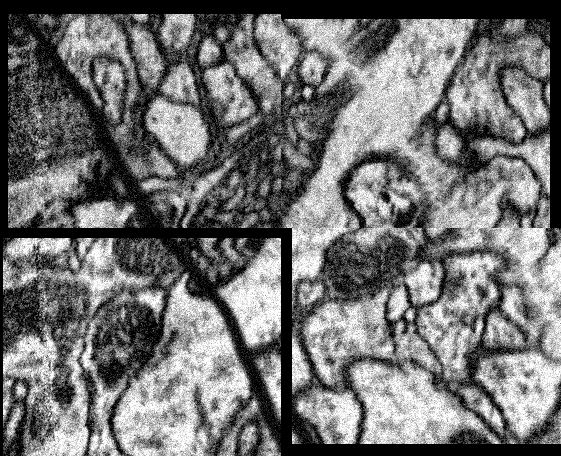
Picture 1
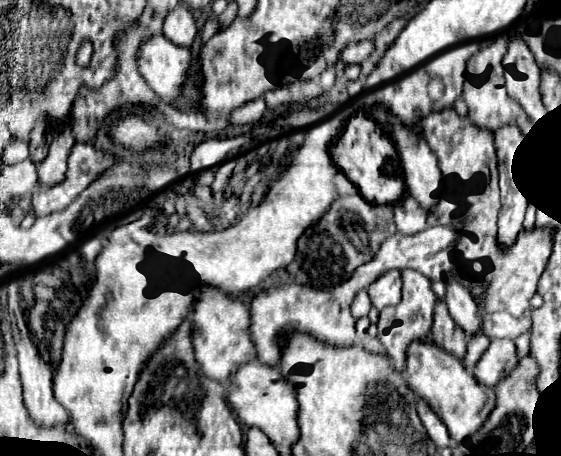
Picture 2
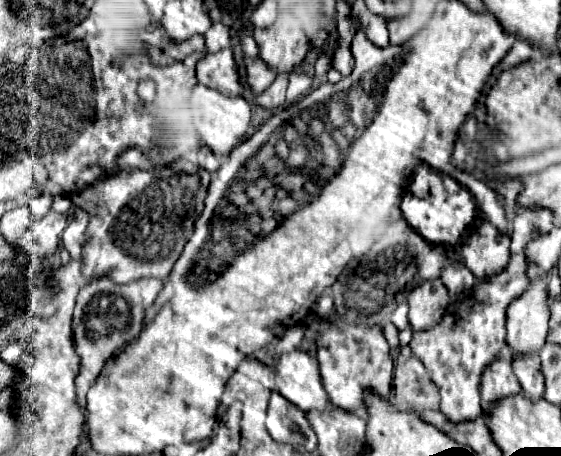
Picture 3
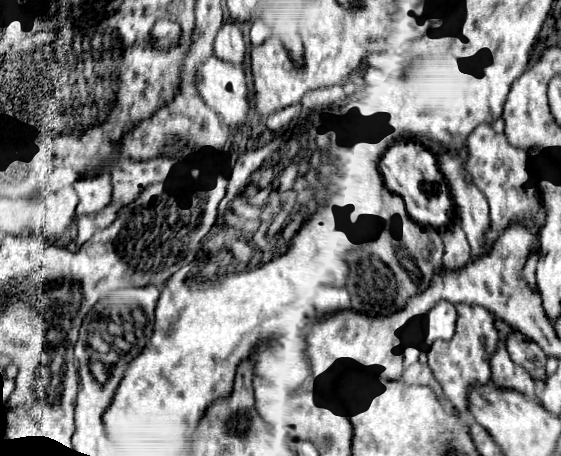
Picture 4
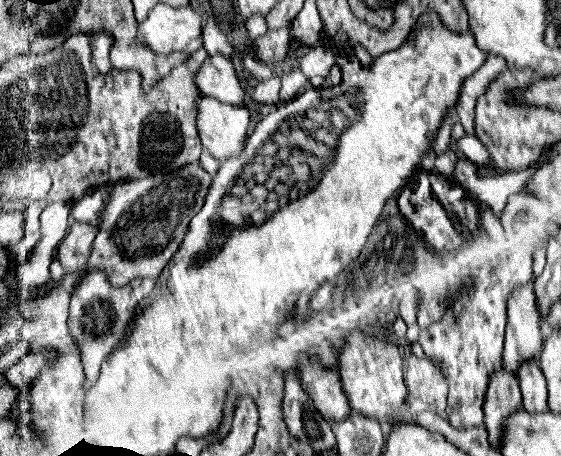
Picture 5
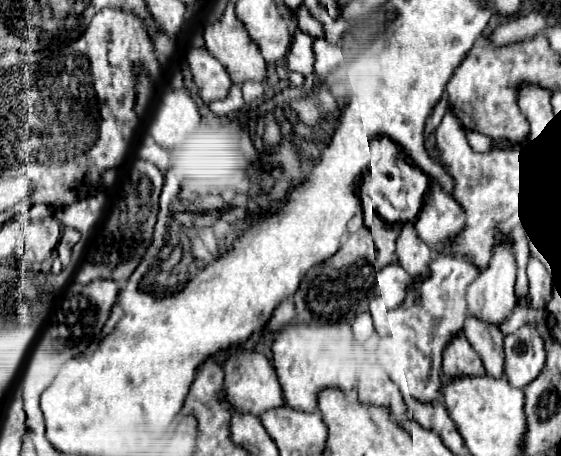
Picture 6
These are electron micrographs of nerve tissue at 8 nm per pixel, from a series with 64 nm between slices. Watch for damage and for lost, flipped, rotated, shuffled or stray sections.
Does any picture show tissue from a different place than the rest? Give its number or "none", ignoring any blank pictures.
none

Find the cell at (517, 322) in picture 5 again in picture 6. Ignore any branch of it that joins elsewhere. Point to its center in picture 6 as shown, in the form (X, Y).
(492, 299)

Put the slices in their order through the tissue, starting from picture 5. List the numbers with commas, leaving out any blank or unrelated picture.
5, 3, 6, 1, 4, 2

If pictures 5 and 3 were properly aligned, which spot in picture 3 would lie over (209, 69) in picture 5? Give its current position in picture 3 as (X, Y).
(218, 64)

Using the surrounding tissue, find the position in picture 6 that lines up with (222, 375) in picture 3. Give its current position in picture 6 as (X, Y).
(182, 378)

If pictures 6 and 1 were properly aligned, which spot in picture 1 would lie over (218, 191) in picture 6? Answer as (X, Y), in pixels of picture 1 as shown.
(239, 207)

